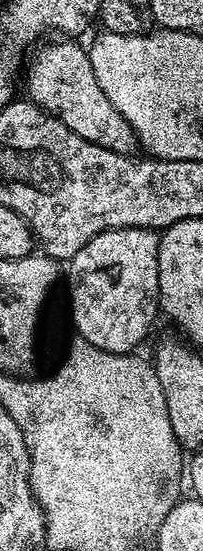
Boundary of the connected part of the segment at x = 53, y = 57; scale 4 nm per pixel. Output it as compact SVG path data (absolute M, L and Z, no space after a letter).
M60 37L57 40L57 43L41 42L31 52L32 60L30 55L22 75L23 90L24 87L28 90L27 98L62 121L66 129L78 133L78 137L119 155L132 155L138 147L136 134L132 126L114 109L114 105L110 105L110 97L102 93L102 85L98 85L88 63L85 44L76 43L80 41L72 37Z

